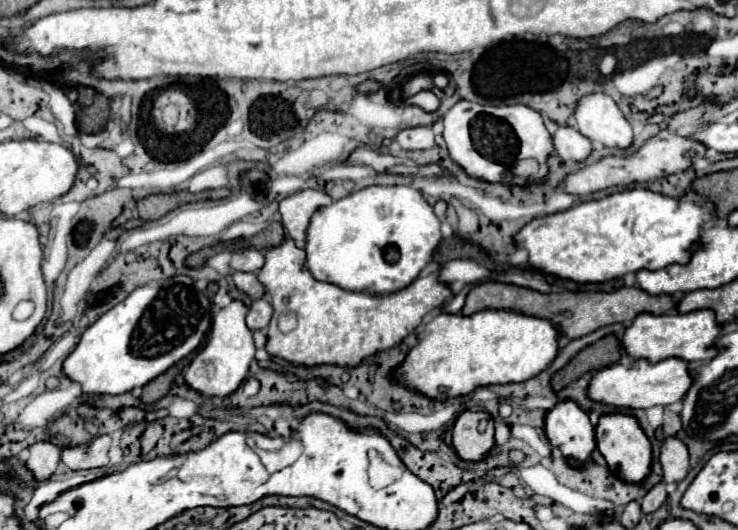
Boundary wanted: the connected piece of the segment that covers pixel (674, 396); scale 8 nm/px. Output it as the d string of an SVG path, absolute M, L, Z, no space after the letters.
M624 355L618 365L610 365L602 371L598 371L588 387L588 395L594 401L602 401L616 407L632 407L632 409L648 409L654 405L672 405L686 397L688 389L692 387L694 379L690 375L688 361L670 357L662 359L658 363L650 363L648 359L634 359L630 361L628 355Z

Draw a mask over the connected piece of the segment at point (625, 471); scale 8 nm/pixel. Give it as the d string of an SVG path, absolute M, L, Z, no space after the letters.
M608 413L602 415L596 425L596 445L598 451L604 455L608 467L618 473L628 483L640 483L650 473L650 461L652 461L652 447L648 437L644 435L640 423L632 415L624 413Z

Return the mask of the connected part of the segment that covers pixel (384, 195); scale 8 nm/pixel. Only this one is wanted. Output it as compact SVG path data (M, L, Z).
M370 185L314 213L306 235L306 265L318 281L334 283L346 291L390 295L408 287L424 271L440 241L440 219L434 215L434 207L420 195L420 191L410 185Z

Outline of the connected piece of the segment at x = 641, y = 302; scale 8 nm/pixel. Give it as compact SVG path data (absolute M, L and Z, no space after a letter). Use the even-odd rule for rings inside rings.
M480 283L474 285L472 291L466 297L466 305L462 309L462 315L472 315L482 309L510 309L510 311L522 311L526 315L536 315L536 317L546 317L554 323L558 323L560 333L578 339L584 337L600 327L612 325L612 323L626 323L634 321L640 313L654 313L662 315L668 311L676 309L676 301L670 295L650 295L642 291L640 287L632 289L622 289L616 293L572 293L572 291L562 291L562 293L540 293L528 287L518 287L518 285L506 285L506 283Z

